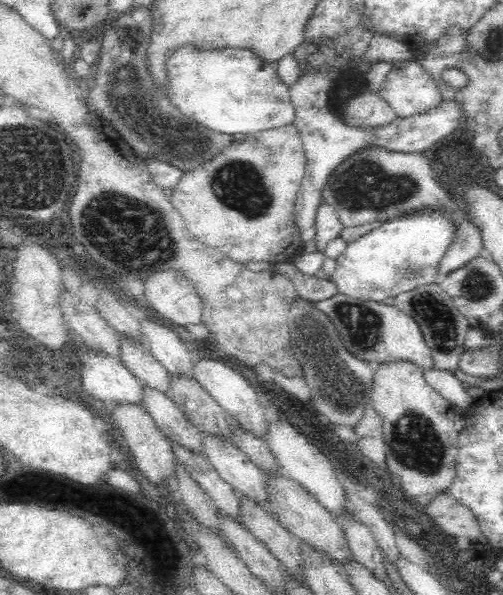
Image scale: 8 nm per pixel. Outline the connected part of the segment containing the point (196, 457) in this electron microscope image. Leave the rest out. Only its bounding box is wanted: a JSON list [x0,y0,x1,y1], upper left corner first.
[171,440,239,516]

